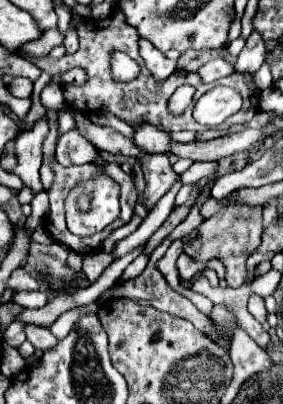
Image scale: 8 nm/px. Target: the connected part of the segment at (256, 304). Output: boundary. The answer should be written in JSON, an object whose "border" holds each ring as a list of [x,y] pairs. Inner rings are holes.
{"border":[[[251,295],[251,297],[249,297],[249,305],[247,305],[247,309],[249,309],[249,313],[251,313],[259,323],[265,323],[265,315],[267,315],[267,311],[265,311],[263,299],[261,299],[259,295]]]}

